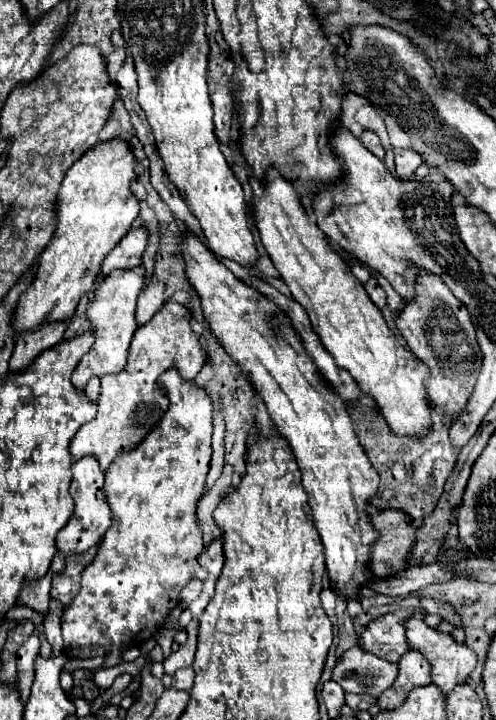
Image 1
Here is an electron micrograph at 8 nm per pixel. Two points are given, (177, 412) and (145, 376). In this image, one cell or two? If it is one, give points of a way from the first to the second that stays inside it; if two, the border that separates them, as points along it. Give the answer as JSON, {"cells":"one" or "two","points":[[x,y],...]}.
{"cells":"two","points":[[154,428],[161,421],[169,407],[169,399],[161,392],[158,385],[159,376],[162,376],[166,371],[170,371],[170,369],[176,369]]}

